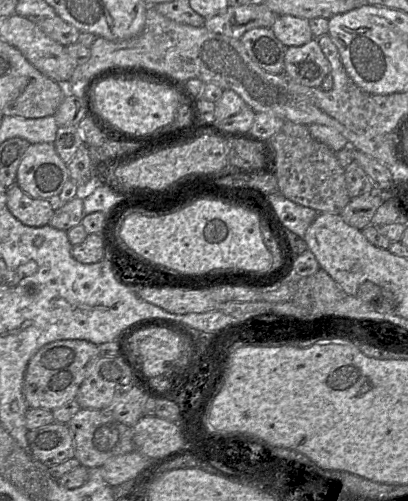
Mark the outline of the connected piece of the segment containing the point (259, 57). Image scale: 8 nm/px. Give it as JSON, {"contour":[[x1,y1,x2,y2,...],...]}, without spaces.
{"contour":[[271,28,250,29,239,40,251,59,262,69,272,74,284,73,287,46,276,38]]}

